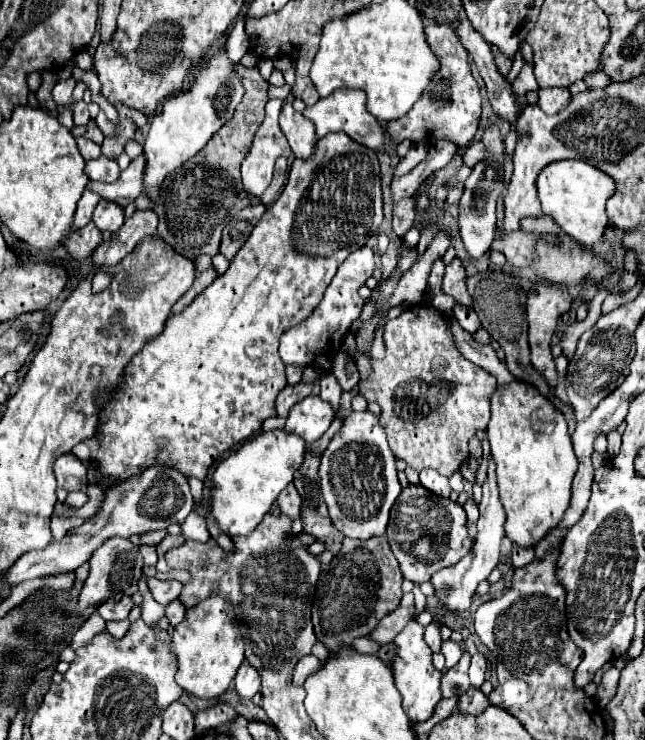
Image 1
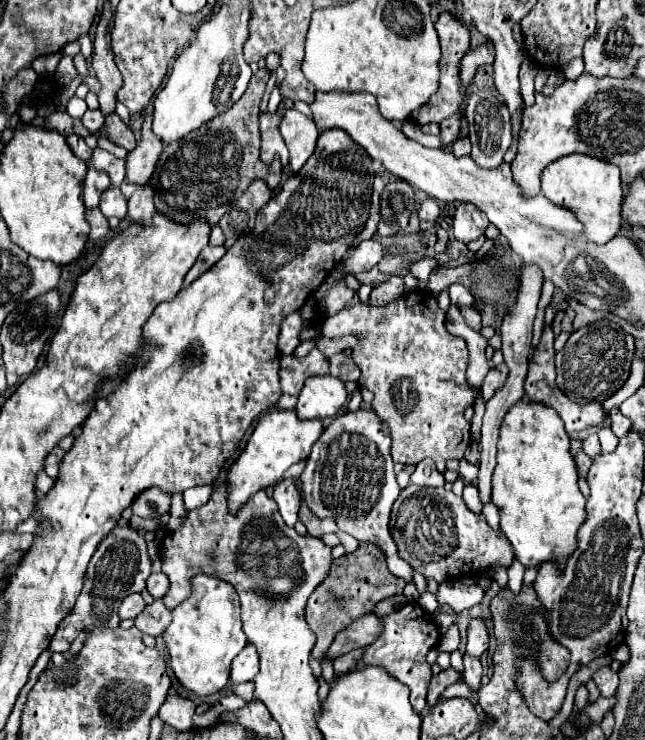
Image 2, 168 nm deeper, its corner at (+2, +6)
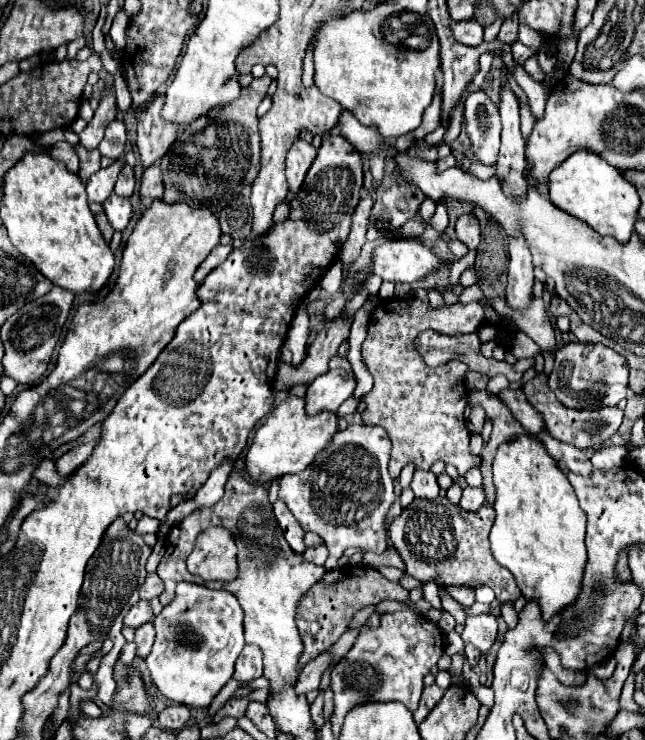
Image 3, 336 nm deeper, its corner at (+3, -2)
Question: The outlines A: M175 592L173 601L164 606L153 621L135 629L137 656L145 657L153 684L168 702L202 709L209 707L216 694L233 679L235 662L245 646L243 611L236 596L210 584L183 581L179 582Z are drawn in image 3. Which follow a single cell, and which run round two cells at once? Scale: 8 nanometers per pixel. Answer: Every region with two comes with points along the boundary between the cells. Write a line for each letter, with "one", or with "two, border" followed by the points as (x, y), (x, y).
A: two, border (153, 621), (154, 641), (147, 657)

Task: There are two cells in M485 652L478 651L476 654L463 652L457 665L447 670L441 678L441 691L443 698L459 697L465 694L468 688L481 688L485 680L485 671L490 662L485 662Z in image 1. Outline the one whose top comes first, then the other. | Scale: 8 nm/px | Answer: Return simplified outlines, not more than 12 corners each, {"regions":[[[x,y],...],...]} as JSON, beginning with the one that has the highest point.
{"regions":[[[471,654],[441,678],[443,698],[459,697],[471,687]],[[478,651],[471,657],[468,670],[471,687],[481,688],[485,671],[485,652]]]}

